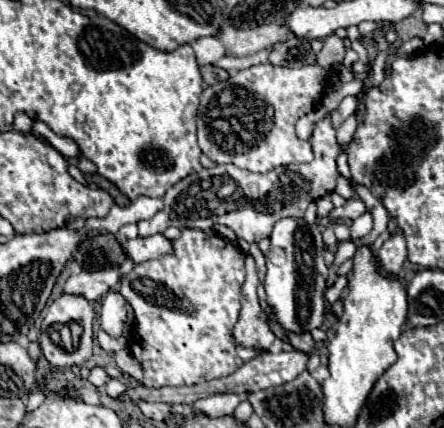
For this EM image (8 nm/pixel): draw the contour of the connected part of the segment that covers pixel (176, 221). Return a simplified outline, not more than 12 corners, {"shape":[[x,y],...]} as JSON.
{"shape":[[330,118],[314,160],[254,174],[218,164],[186,176],[138,236],[224,224],[246,242],[302,218],[336,186]]}

